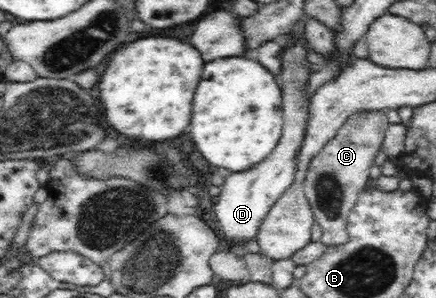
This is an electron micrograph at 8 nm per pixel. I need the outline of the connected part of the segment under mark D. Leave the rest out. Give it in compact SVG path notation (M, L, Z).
M299 39L283 48L283 71L278 80L282 88L284 108L284 131L271 153L263 163L249 169L248 172L226 175L225 183L220 187L219 201L213 207L219 229L223 237L231 243L253 241L255 235L260 237L260 229L269 209L285 194L285 189L293 184L298 169L298 156L303 137L305 137L305 121L309 119L309 100L307 100L307 83L309 81L309 61L307 60L307 40Z

